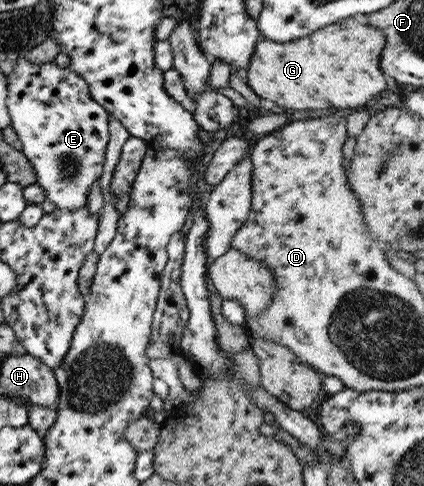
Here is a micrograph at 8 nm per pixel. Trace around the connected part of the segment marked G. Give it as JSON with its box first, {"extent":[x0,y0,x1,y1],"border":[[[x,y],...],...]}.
{"extent":[243,18,389,109],"border":[[[346,18],[313,31],[309,37],[301,37],[291,43],[275,43],[259,37],[243,79],[247,86],[260,98],[269,99],[278,107],[287,109],[347,109],[359,107],[371,101],[377,93],[385,91],[389,79],[379,71],[379,53],[385,47],[383,34],[368,24],[359,25],[353,18]]]}

